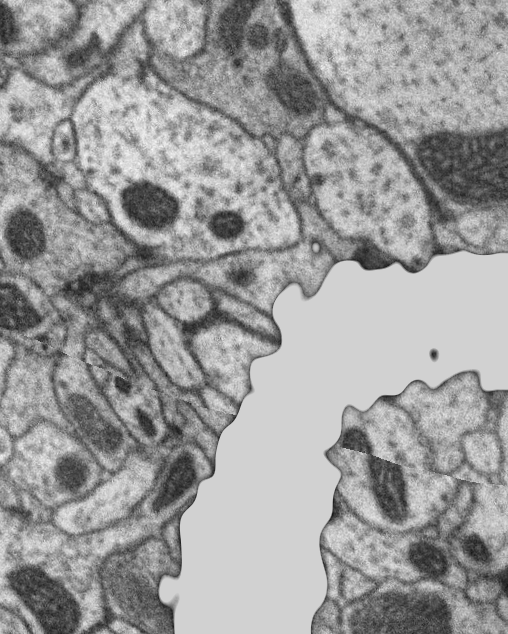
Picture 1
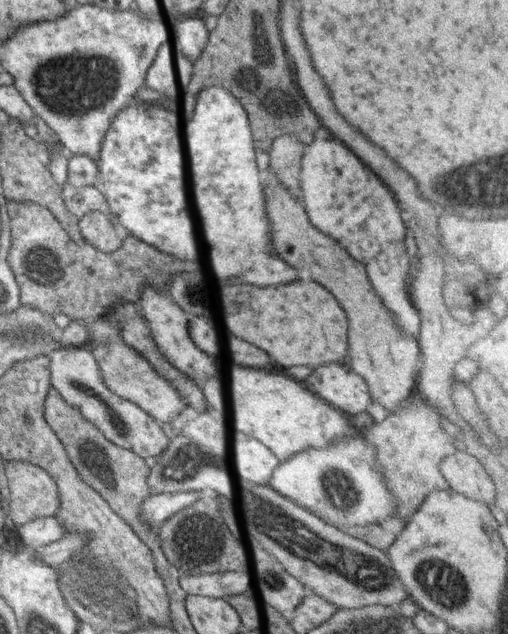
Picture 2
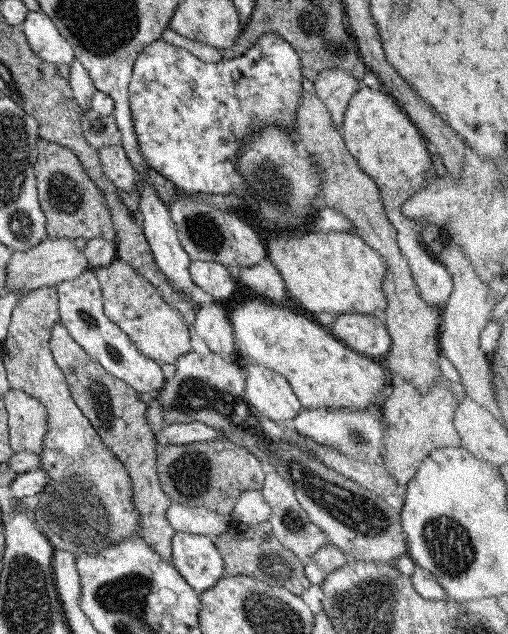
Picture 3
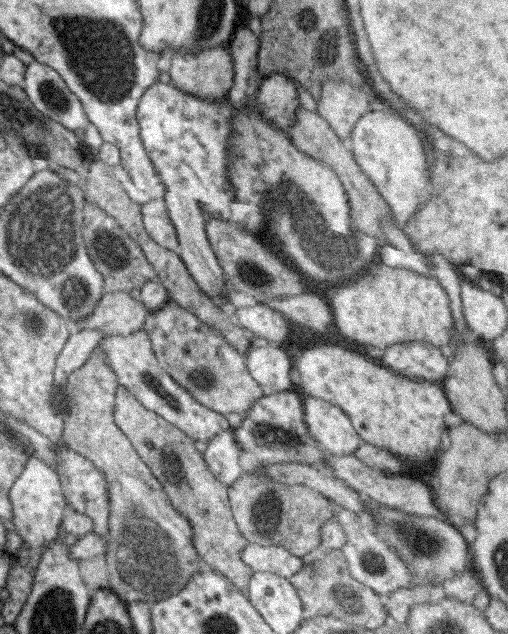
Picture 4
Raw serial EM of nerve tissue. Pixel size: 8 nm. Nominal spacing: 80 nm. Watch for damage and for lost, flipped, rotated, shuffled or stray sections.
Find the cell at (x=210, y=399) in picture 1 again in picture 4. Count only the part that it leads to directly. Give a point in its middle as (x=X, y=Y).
(x=269, y=367)

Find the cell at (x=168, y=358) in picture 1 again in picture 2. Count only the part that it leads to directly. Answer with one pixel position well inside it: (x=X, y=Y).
(x=169, y=325)

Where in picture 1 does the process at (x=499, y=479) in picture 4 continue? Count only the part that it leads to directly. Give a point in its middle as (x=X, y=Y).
(x=489, y=542)

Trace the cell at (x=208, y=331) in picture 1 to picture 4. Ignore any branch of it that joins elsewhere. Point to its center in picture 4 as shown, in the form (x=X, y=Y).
(x=406, y=418)

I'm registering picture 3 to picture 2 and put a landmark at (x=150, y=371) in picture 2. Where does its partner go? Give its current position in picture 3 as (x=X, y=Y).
(x=154, y=307)

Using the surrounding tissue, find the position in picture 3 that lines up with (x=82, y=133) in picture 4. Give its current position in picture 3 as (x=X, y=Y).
(x=77, y=83)

